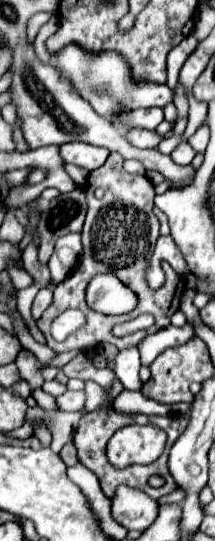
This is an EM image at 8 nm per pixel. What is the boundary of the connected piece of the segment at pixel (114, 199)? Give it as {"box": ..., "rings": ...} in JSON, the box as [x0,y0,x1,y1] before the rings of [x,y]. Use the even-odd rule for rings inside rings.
{"box":[37,153,186,351],"rings":[[[111,153],[109,159],[107,159],[107,163],[105,163],[105,167],[99,167],[97,171],[89,173],[85,191],[87,191],[89,209],[87,209],[87,219],[85,219],[83,231],[81,231],[81,239],[83,239],[81,261],[79,261],[77,269],[71,271],[69,277],[65,281],[61,281],[53,289],[53,303],[43,313],[43,317],[37,321],[37,325],[43,331],[43,335],[47,337],[47,345],[53,351],[87,351],[87,349],[95,349],[101,343],[111,343],[117,349],[133,347],[145,335],[149,335],[149,333],[153,333],[153,331],[157,331],[161,327],[167,327],[171,323],[171,315],[179,309],[179,301],[181,301],[182,294],[186,289],[185,278],[182,277],[182,279],[179,279],[179,275],[173,271],[173,267],[163,261],[163,271],[167,275],[167,283],[159,291],[151,291],[149,285],[147,285],[145,271],[149,267],[149,259],[153,255],[155,241],[159,237],[159,221],[153,215],[153,197],[155,197],[155,191],[153,191],[153,185],[149,181],[149,177],[125,173],[123,171],[123,159],[121,159],[121,155]],[[99,187],[105,189],[105,195],[101,199],[95,197],[95,189],[99,189]],[[99,273],[115,275],[117,279],[121,279],[123,285],[131,287],[137,293],[139,305],[137,305],[137,309],[131,315],[125,315],[125,317],[107,317],[103,313],[93,313],[93,309],[89,309],[89,305],[85,301],[85,289],[87,289],[89,281],[95,275],[99,275]],[[65,309],[81,309],[85,313],[85,317],[87,317],[87,325],[83,329],[75,331],[73,335],[69,335],[63,343],[57,343],[51,337],[49,327],[51,327],[51,321],[59,313],[63,313]],[[141,313],[151,313],[155,317],[155,325],[151,329],[137,331],[137,333],[121,337],[121,339],[111,337],[111,327],[115,323],[129,321],[129,319],[133,319],[135,315],[141,315]]]}

